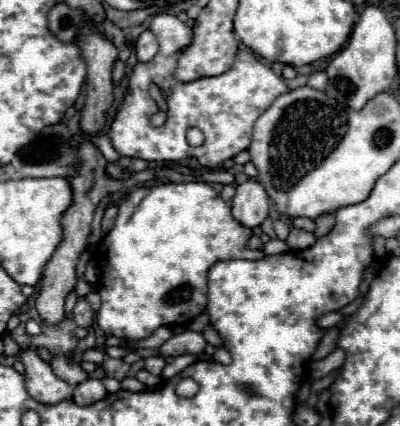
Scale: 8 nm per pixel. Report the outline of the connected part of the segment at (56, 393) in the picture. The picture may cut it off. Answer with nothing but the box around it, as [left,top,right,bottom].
[16,348,72,404]

